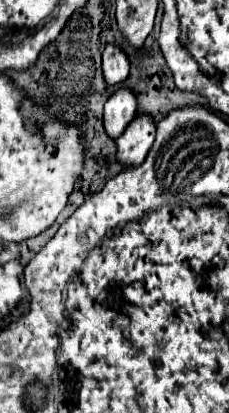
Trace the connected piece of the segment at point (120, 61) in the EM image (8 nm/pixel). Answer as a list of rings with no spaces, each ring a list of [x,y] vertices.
[[[108,45],[102,55],[102,71],[108,87],[120,85],[128,77],[128,59],[116,45]]]

